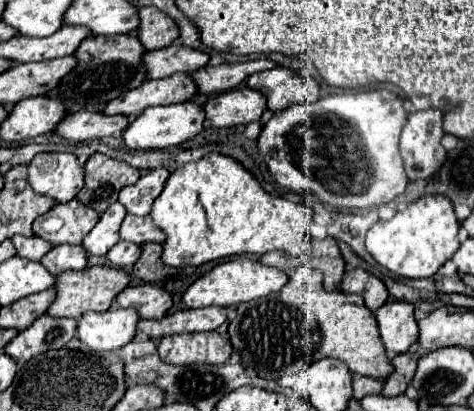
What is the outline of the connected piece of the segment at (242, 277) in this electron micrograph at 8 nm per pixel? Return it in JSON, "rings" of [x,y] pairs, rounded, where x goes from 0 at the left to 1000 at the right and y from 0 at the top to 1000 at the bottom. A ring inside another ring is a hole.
{"rings":[[[496,628],[496,633],[483,633],[483,637],[470,637],[470,642],[454,647],[445,662],[437,662],[420,681],[411,681],[395,701],[395,710],[386,720],[386,735],[390,735],[395,749],[492,745],[492,740],[508,740],[508,735],[584,710],[601,696],[601,686],[610,686],[610,672],[601,662],[584,657],[584,652],[563,652],[551,637],[525,633],[525,628]]]}

